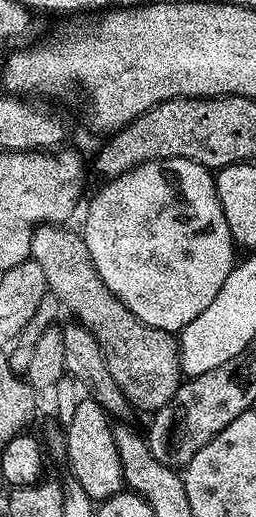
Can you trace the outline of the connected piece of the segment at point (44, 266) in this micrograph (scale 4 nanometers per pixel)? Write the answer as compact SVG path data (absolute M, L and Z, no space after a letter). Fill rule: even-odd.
M45 224L35 228L30 239L30 257L44 271L47 290L54 292L63 310L70 313L75 322L84 326L100 343L100 351L104 351L104 363L108 363L108 371L112 371L112 379L120 391L134 406L135 410L153 415L160 407L164 407L176 395L176 391L184 380L182 371L182 350L177 336L160 327L152 327L144 323L100 279L96 267L92 263L92 255L88 255L88 247L84 243L81 232L74 233L70 227L61 224Z

